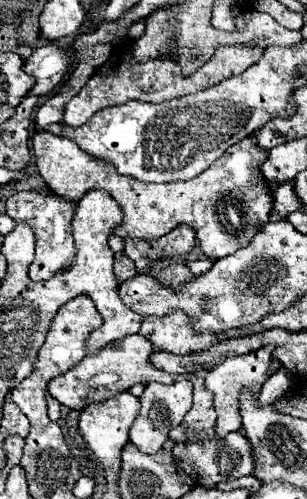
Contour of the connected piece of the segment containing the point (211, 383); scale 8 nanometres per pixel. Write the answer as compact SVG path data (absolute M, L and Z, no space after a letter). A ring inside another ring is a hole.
M265 346L261 350L243 354L243 356L231 356L225 362L221 362L217 368L209 370L205 376L205 388L211 390L213 394L213 404L215 404L215 412L217 412L217 422L215 422L215 432L213 436L205 436L205 434L191 434L187 424L179 424L169 432L169 440L173 442L187 442L187 444L203 444L209 440L219 440L223 436L227 436L229 432L235 432L241 428L241 416L239 416L239 392L243 386L251 386L255 392L261 390L263 382L267 380L267 370L271 364L271 346Z

